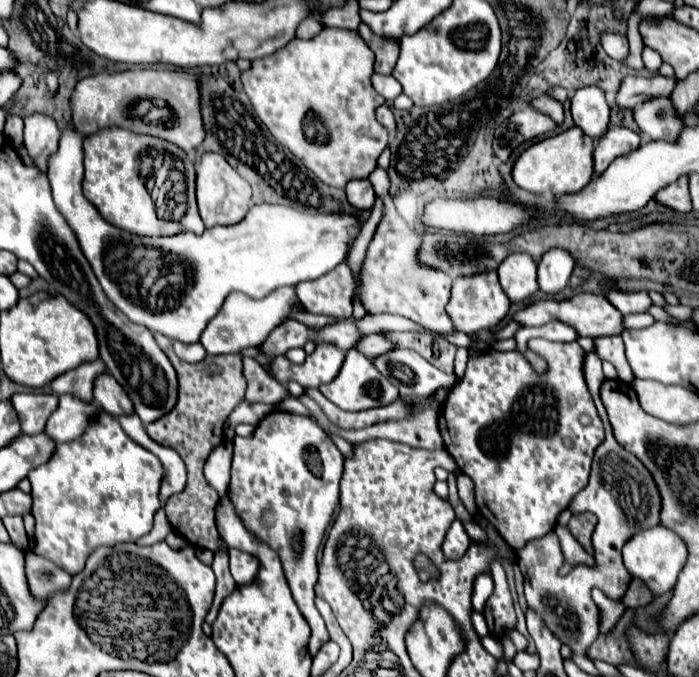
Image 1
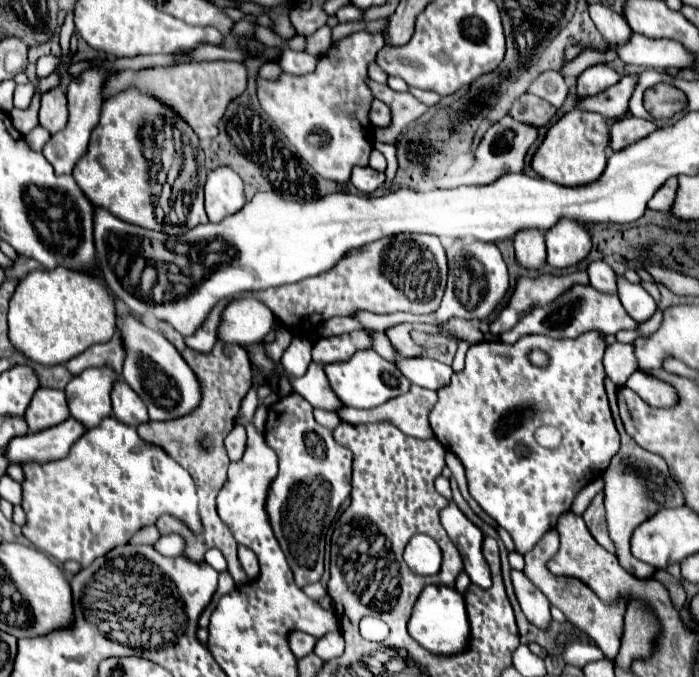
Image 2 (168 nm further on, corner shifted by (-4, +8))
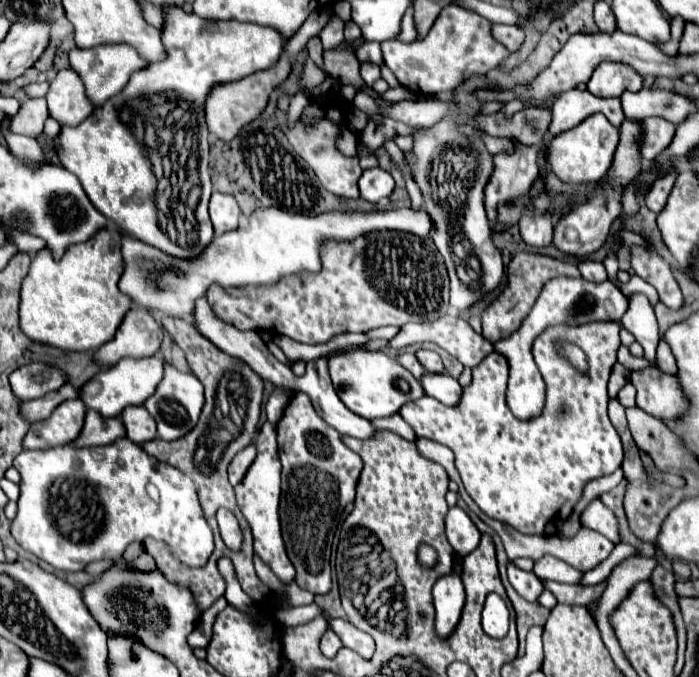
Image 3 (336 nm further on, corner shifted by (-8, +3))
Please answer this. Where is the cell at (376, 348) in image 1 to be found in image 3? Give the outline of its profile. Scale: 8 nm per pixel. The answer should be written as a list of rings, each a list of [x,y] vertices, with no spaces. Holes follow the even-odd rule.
[[[419,349],[415,353],[415,357],[419,359],[419,363],[429,371],[429,373],[441,373],[443,371],[443,363],[441,357],[435,351],[427,351],[427,349]]]

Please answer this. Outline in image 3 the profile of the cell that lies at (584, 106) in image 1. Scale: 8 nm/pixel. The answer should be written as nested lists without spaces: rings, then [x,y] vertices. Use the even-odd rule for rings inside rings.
[[[601,63],[587,83],[587,89],[597,97],[621,97],[625,91],[639,91],[641,87],[643,77],[619,63]]]

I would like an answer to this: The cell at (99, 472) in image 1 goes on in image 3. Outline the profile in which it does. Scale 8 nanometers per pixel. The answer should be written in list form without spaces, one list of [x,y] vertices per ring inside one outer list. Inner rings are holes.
[[[119,437],[101,447],[77,449],[63,445],[43,451],[23,451],[15,457],[13,467],[21,473],[21,497],[17,517],[11,523],[11,533],[23,549],[35,553],[55,569],[81,571],[91,561],[119,559],[129,543],[143,541],[145,537],[165,541],[175,557],[191,567],[205,565],[213,551],[213,533],[203,517],[195,483],[177,467],[149,457],[141,445],[127,441],[127,437]],[[65,521],[67,525],[73,525],[73,537],[61,531]]]

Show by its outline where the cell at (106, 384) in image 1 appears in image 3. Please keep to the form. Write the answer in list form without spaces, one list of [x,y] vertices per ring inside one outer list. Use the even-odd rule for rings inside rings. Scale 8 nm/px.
[[[129,405],[127,409],[123,409],[123,413],[119,415],[119,419],[125,425],[127,437],[133,443],[145,443],[157,437],[155,431],[155,419],[147,413],[147,409],[143,409],[143,405]]]

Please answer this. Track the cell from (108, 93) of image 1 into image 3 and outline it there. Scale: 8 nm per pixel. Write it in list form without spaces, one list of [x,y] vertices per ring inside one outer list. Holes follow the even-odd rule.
[[[281,55],[281,59],[269,67],[269,69],[261,69],[257,73],[251,73],[239,81],[231,81],[231,83],[219,83],[215,85],[205,101],[205,121],[209,127],[209,133],[215,135],[217,139],[223,141],[231,141],[231,137],[235,137],[235,133],[239,133],[239,129],[243,125],[247,125],[247,121],[253,121],[255,117],[259,117],[259,113],[265,109],[269,93],[275,85],[279,85],[291,71],[291,59]],[[263,95],[265,95],[265,105],[263,105]]]

